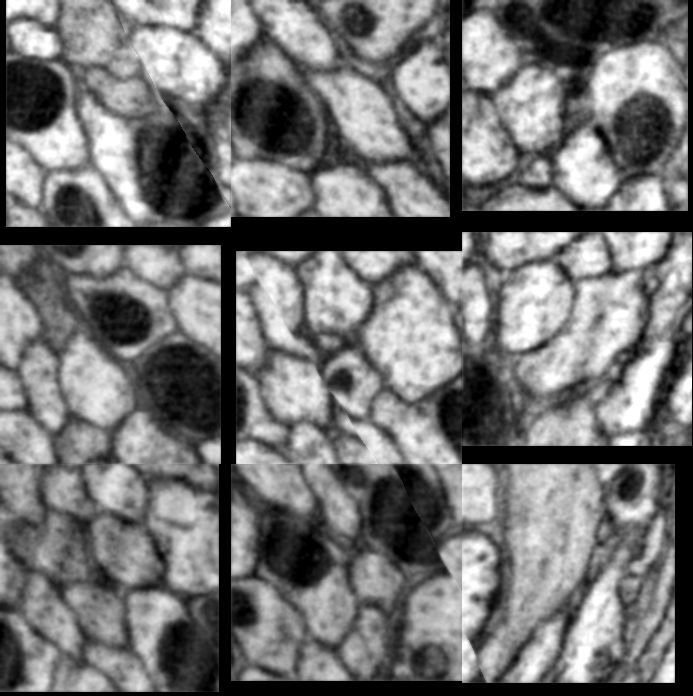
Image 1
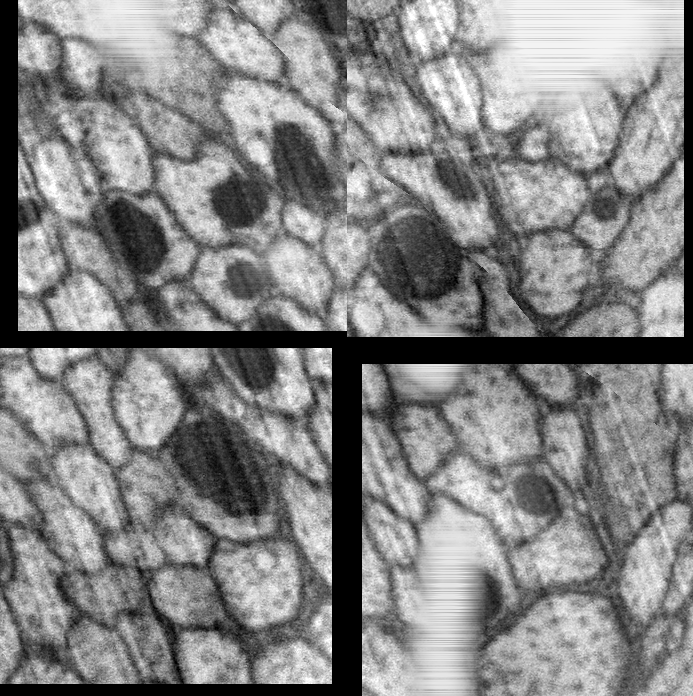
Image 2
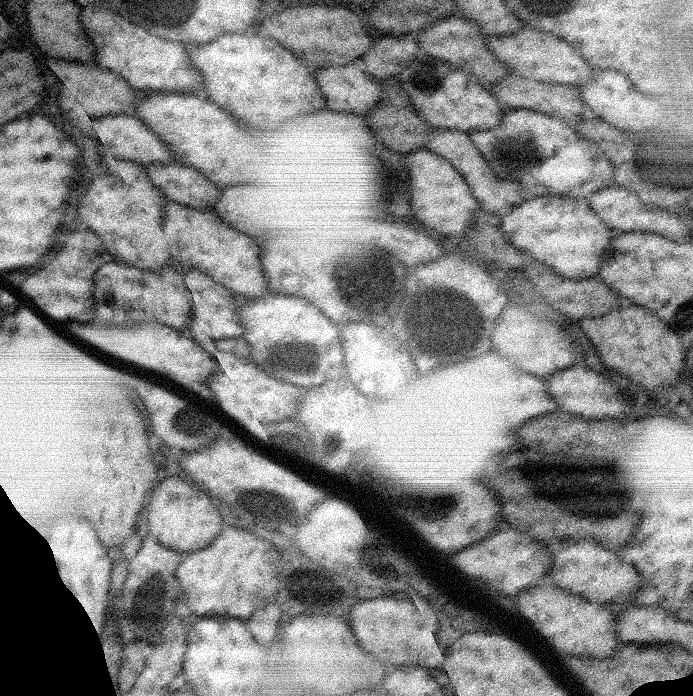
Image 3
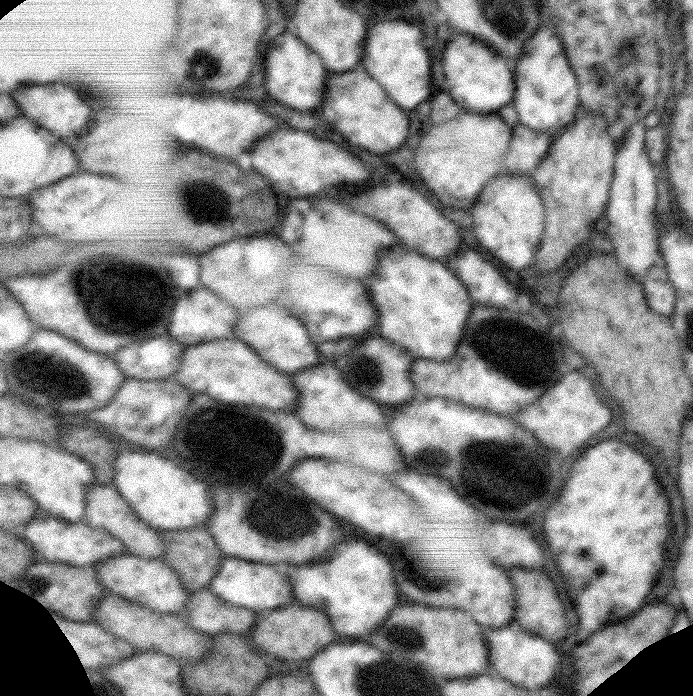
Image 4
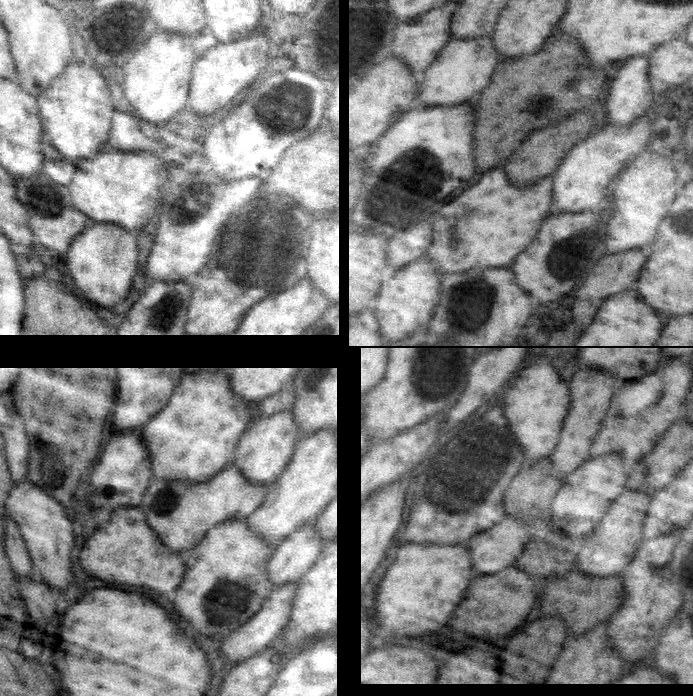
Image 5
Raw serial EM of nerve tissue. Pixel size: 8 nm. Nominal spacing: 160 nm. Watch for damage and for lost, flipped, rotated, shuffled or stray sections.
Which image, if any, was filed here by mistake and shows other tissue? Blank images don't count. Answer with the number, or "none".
none

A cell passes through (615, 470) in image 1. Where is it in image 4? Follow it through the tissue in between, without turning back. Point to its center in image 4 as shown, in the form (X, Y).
(660, 294)

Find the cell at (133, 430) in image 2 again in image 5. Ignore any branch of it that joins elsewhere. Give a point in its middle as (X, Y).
(539, 401)

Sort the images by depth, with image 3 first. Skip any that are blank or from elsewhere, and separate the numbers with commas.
3, 5, 2, 4, 1

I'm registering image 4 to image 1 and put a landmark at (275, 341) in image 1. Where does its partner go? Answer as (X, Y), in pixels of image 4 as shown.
(256, 358)

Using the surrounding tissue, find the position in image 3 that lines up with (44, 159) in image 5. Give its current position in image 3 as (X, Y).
(169, 619)

